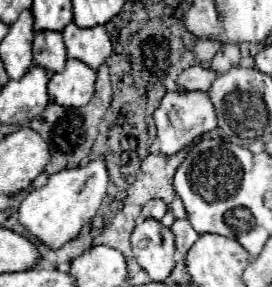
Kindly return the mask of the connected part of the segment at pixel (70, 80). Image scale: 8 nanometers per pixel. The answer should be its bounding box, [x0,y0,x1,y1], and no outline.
[48,60,96,108]

